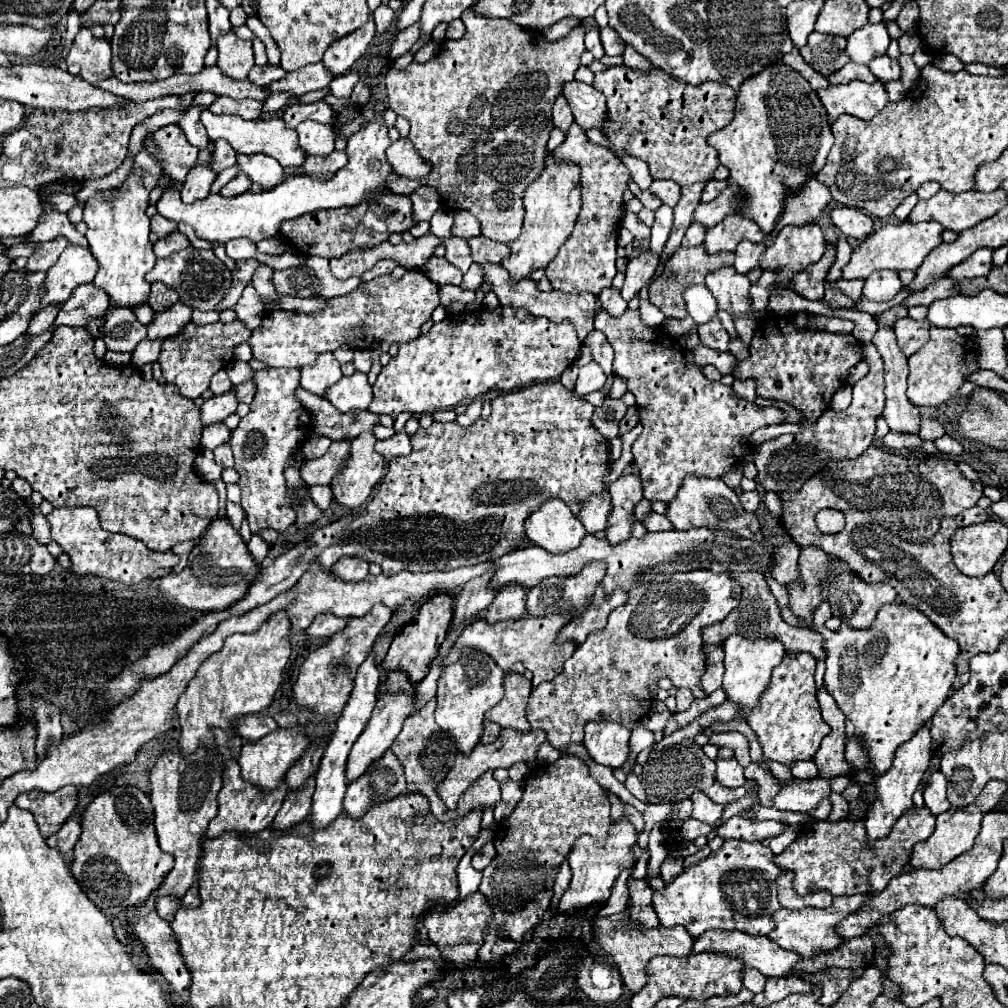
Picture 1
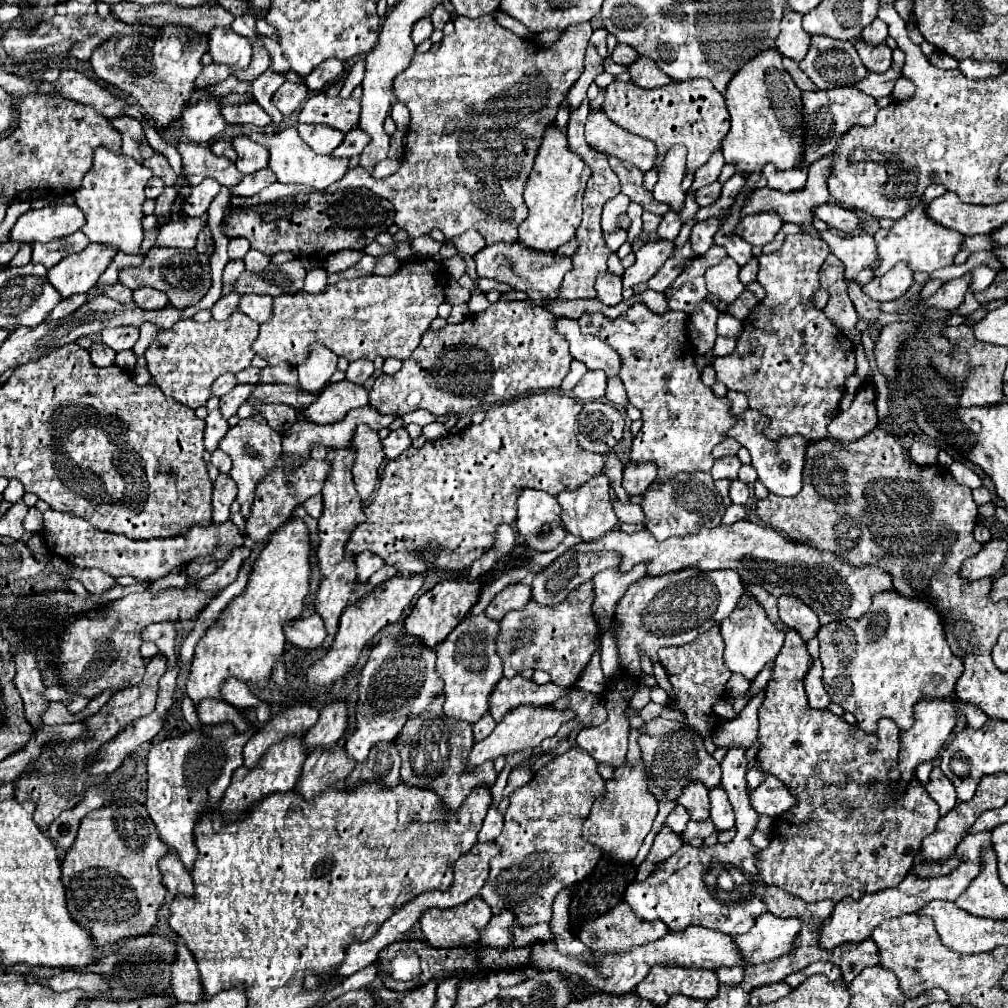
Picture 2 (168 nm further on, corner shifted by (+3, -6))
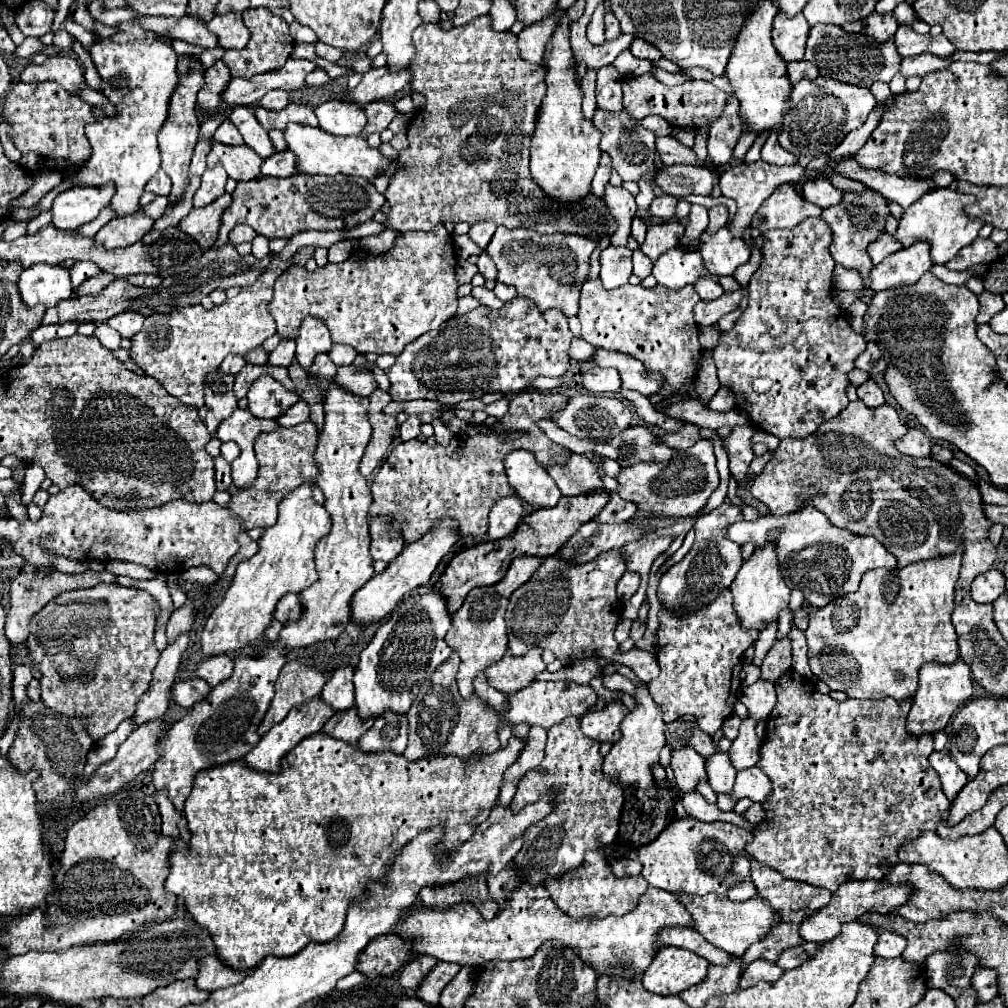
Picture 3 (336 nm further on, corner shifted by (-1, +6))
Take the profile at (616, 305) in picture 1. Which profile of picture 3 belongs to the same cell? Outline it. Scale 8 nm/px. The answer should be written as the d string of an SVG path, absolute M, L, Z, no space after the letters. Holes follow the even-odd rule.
M607 246L601 250L601 282L605 288L619 288L631 276L631 250L627 246Z

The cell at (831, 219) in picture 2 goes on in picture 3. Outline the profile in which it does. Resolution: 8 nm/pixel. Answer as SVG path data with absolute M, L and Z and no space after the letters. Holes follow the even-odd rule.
M815 178L815 180L803 182L801 184L801 192L803 192L805 200L809 200L809 202L821 206L821 208L839 204L841 196L843 196L843 192L833 188L827 178Z

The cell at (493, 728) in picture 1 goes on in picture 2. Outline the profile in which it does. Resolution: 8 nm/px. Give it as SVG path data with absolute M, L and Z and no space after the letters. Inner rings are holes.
M483 714L481 720L473 724L473 738L475 738L475 742L487 738L487 734L489 734L493 728L495 728L495 720L493 720L489 714Z

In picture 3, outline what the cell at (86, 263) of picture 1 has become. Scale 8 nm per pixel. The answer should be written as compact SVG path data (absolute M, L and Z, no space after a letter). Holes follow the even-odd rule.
M141 208L137 214L129 214L129 218L113 218L107 226L103 226L95 240L99 244L105 244L107 248L121 248L135 244L153 228L153 218L149 218Z

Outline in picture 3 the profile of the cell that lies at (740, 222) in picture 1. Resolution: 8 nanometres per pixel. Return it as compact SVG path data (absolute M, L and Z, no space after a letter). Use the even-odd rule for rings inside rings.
M783 184L779 186L757 210L753 216L753 228L761 234L775 228L793 228L805 218L819 216L821 208L807 202L795 186Z

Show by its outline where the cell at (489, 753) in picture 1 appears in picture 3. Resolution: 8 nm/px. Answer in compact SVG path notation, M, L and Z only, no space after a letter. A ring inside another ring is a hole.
M533 682L527 688L515 692L511 698L511 708L503 714L503 722L509 722L511 726L519 722L527 722L529 726L541 726L549 730L553 724L559 724L567 716L583 716L587 710L591 710L597 702L597 694L589 684L575 684L575 682Z

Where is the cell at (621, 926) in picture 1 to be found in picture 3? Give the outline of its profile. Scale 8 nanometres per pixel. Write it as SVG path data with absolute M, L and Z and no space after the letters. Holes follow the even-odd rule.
M591 850L585 854L585 862L577 874L565 874L565 878L549 878L545 888L551 892L553 902L573 918L605 918L605 916L623 916L637 906L637 900L645 894L647 882L643 878L617 878L609 870L609 864L603 852Z

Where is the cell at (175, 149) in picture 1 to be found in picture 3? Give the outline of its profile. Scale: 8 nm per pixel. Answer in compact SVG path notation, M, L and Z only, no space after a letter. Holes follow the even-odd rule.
M213 144L211 152L207 154L207 166L223 166L229 174L229 178L233 180L253 180L261 176L261 162L263 158L259 158L257 154L253 154L253 150L249 150L249 146L223 146L223 144Z

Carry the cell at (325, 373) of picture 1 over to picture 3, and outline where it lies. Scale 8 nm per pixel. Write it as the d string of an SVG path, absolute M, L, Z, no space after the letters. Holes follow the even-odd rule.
M305 318L305 322L301 322L301 330L295 342L297 342L297 360L305 370L311 368L317 354L327 352L333 344L327 326L319 318Z

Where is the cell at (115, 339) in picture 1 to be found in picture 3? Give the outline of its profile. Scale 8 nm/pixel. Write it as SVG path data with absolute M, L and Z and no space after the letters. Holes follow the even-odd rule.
M127 310L127 312L121 312L121 314L113 316L113 318L109 318L107 324L111 328L115 328L121 334L121 338L131 338L133 334L137 334L141 330L143 320L145 320L143 314L137 314L133 310Z

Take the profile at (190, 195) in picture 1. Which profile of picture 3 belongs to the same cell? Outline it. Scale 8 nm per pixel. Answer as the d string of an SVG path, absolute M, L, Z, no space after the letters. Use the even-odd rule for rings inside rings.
M221 166L207 168L201 178L201 186L195 192L193 204L197 208L211 204L215 198L219 198L225 192L225 182L227 182L227 174L225 174L225 170L221 170Z

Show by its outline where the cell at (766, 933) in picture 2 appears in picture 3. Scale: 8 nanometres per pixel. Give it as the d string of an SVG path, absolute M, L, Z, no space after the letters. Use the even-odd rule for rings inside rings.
M707 894L701 898L681 898L681 904L693 914L695 930L705 936L707 942L725 950L731 956L743 956L745 950L759 942L775 924L777 916L771 910L769 902L755 896L747 902L731 902L729 898L717 898L717 894Z

